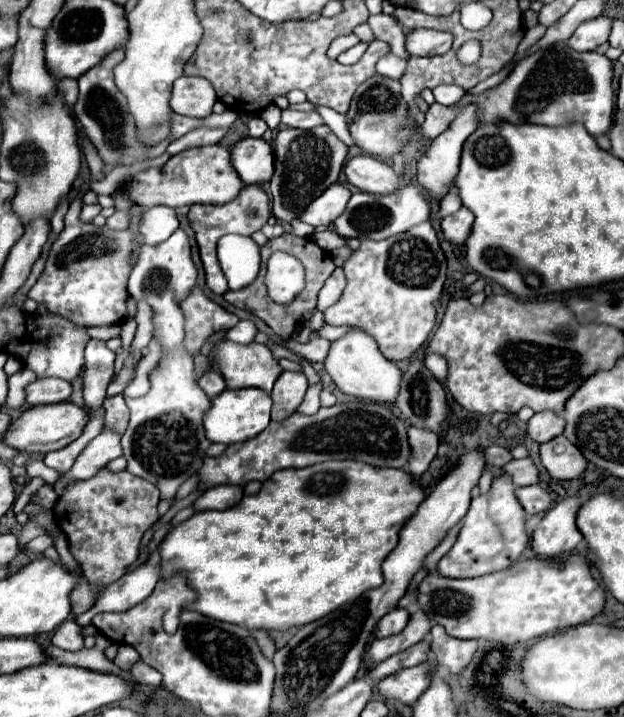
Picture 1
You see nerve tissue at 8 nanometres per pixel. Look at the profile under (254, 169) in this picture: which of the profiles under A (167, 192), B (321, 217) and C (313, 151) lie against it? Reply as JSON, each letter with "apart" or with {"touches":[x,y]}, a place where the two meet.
{"A":{"touches":[235,167]},"B":"apart","C":{"touches":[274,163]}}

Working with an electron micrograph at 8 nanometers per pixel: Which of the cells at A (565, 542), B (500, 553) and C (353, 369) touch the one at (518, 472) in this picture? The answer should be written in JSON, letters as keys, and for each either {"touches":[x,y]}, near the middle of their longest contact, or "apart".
{"A":"apart","B":{"touches":[509,479]},"C":"apart"}

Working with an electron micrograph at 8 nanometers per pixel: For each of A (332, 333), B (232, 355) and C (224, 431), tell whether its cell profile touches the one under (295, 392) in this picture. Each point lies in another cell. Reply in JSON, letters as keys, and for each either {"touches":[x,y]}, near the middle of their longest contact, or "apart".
{"A":"apart","B":{"touches":[275,381]},"C":{"touches":[271,407]}}

